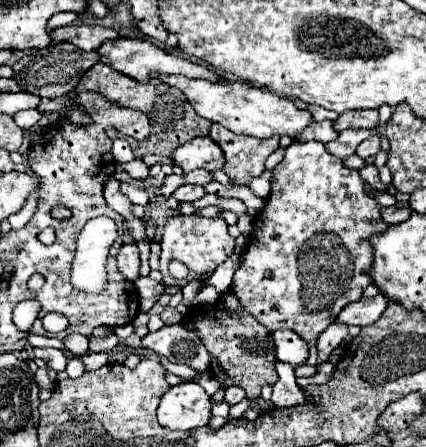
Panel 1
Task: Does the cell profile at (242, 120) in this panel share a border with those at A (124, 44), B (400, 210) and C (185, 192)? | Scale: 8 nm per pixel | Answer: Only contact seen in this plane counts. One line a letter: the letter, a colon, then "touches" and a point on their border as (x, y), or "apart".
A: touches (190, 77)
B: apart
C: apart

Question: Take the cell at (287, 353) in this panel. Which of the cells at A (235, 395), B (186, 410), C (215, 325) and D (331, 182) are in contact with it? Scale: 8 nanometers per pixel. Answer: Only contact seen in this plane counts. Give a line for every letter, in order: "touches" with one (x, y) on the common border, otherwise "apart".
A: apart
B: apart
C: touches (275, 346)
D: touches (295, 332)

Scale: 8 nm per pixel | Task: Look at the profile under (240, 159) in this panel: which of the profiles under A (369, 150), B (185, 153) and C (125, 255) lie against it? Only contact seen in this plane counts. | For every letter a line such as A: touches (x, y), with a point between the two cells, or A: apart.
A: apart
B: touches (219, 148)
C: apart

